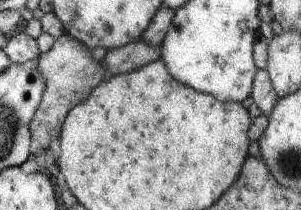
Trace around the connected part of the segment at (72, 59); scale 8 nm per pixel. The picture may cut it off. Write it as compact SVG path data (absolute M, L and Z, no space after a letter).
M64 32L63 35L55 39L48 52L42 52L38 57L36 70L44 75L47 88L44 90L42 104L39 105L39 110L31 122L31 134L33 146L34 142L38 142L44 152L50 146L52 138L58 138L60 126L66 120L67 114L75 106L86 101L91 96L92 89L95 89L107 77L104 63L94 60L90 52L91 50L83 42L78 42Z

